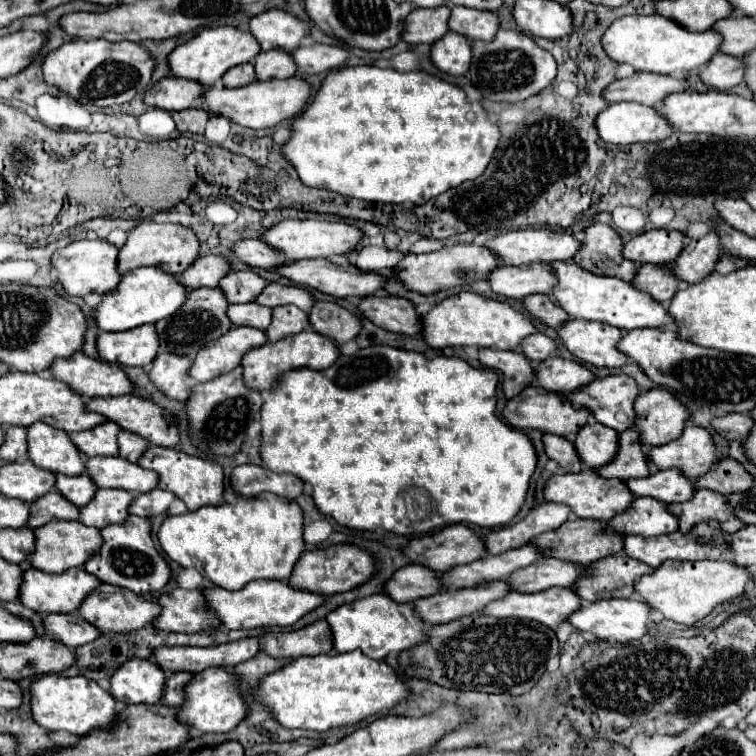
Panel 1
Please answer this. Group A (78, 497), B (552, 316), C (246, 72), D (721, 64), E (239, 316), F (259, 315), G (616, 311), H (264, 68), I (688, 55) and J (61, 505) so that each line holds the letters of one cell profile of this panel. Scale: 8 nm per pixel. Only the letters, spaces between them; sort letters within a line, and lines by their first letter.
A
B
C
D
E F
G
H
I
J

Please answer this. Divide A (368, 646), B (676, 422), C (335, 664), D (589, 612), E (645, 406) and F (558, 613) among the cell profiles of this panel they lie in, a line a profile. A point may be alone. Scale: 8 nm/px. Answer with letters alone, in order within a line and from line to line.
A
B E
C
D
F

